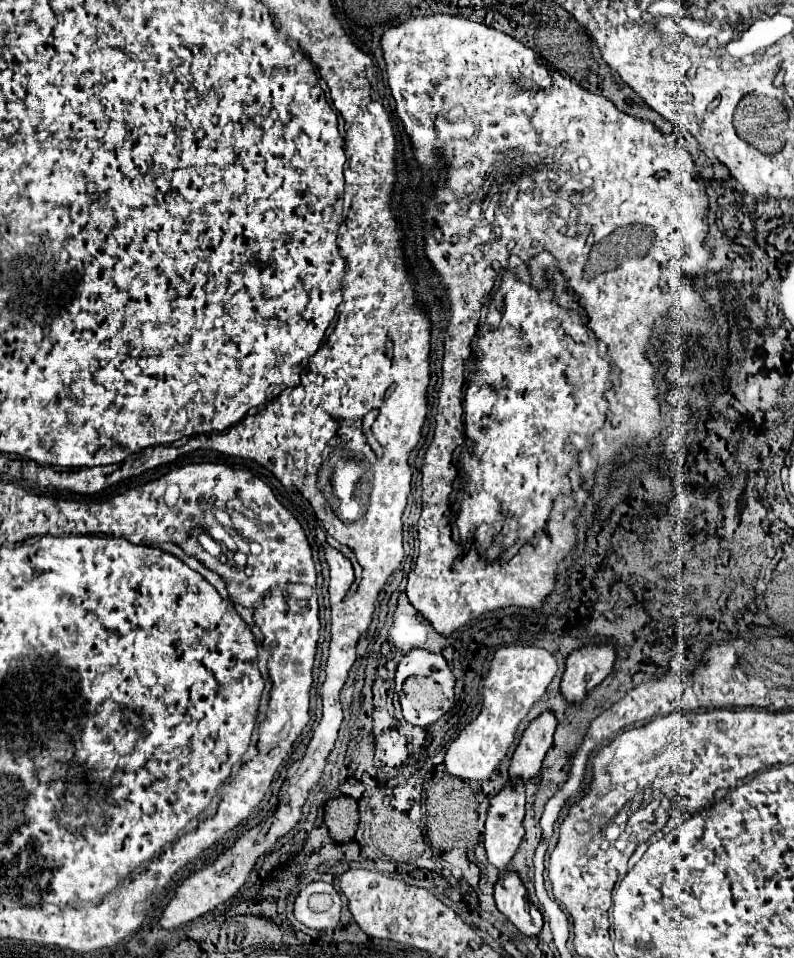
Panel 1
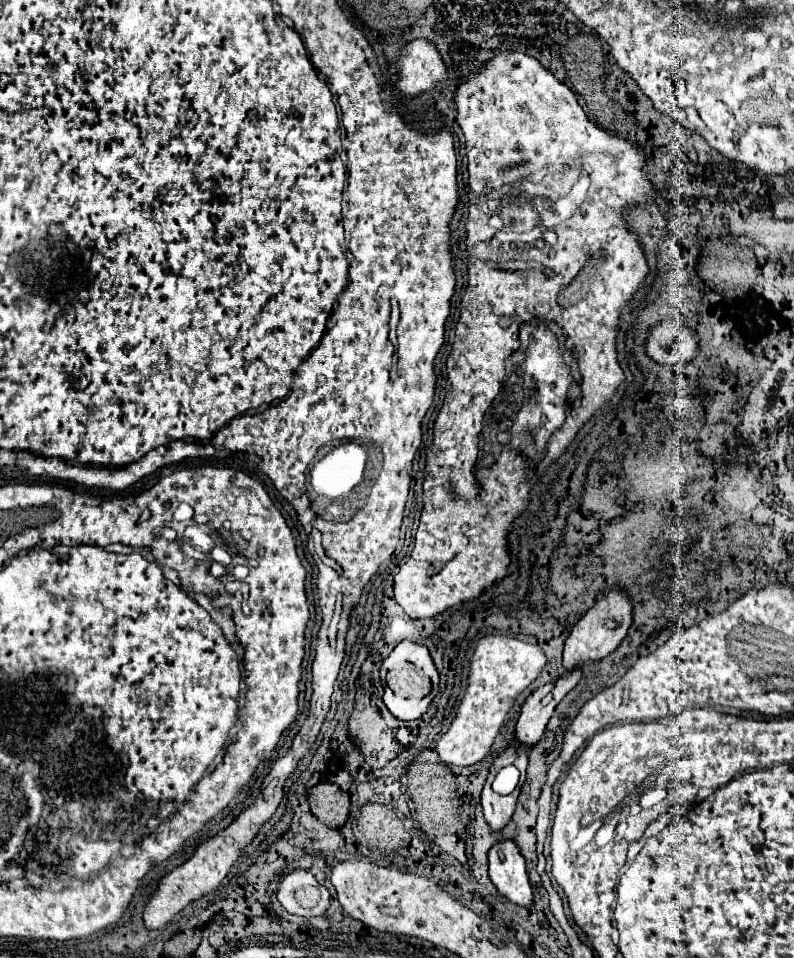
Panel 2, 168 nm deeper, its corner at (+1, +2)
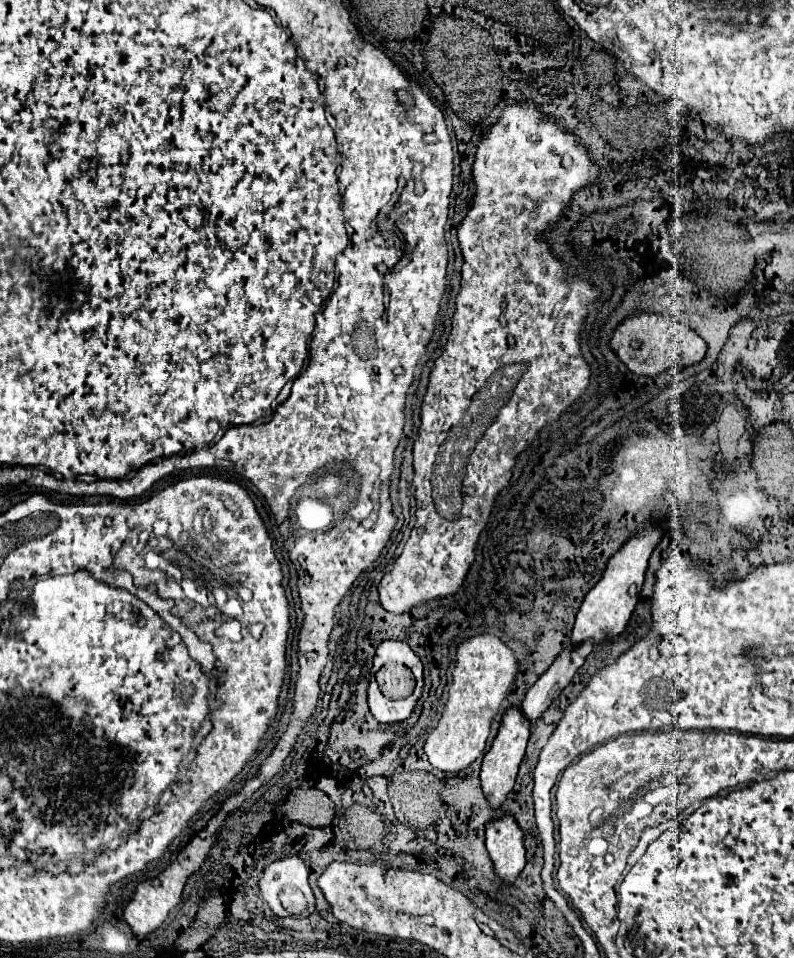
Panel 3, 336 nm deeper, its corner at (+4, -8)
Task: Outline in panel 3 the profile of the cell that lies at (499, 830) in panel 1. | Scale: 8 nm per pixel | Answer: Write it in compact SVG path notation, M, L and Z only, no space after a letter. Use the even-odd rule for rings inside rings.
M508 707L506 713L500 719L500 727L498 727L498 735L490 747L490 751L484 755L482 761L482 771L480 771L480 779L482 779L482 789L486 799L490 801L492 807L500 807L506 801L506 795L512 791L514 787L514 779L518 773L518 765L524 759L524 751L526 751L526 743L530 737L530 723L524 717L520 707Z

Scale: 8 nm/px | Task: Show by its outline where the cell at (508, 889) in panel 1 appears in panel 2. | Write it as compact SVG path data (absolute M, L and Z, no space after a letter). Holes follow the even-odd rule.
M499 841L489 851L489 877L497 891L515 905L531 907L533 891L521 857L513 841Z

